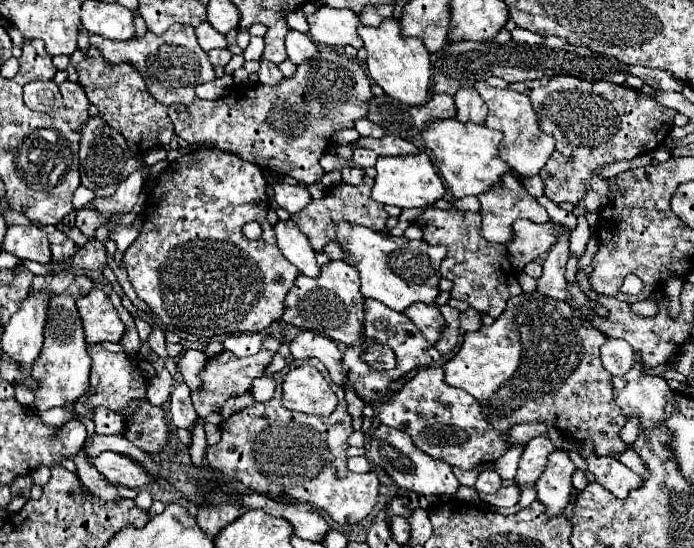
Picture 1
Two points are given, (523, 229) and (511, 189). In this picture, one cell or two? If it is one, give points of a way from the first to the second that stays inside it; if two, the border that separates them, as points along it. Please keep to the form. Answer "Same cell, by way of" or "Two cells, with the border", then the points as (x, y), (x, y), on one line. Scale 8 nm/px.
Two cells, with the border (504, 248), (515, 238), (513, 233), (515, 221), (521, 219), (528, 219), (535, 223), (550, 221)

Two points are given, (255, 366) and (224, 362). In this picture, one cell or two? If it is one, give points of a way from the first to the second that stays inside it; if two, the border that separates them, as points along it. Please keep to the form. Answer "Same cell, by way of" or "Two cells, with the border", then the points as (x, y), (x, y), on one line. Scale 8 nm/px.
Same cell, by way of (234, 376)

